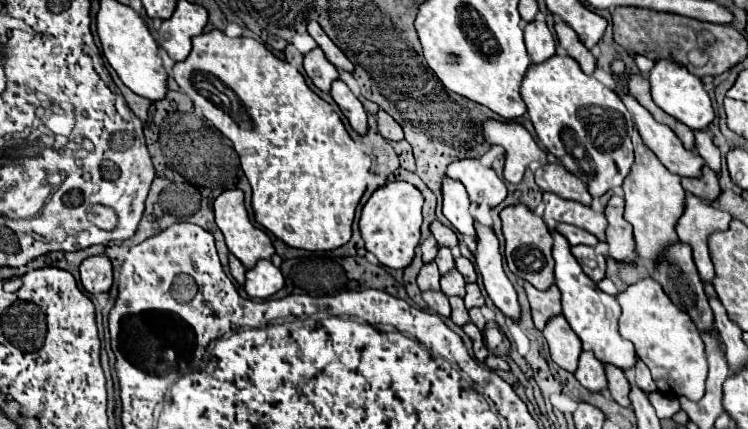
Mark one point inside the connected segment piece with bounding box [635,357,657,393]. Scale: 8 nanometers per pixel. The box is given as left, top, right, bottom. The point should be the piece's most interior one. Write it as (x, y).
(642, 376)

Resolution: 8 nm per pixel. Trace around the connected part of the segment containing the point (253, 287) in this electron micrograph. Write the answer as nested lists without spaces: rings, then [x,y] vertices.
[[[259,261],[253,269],[247,271],[245,291],[249,297],[267,299],[283,287],[283,273],[271,261]]]

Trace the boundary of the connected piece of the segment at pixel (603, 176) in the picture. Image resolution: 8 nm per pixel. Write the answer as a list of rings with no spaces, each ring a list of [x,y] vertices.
[[[553,55],[547,61],[533,63],[527,69],[519,93],[527,105],[527,113],[535,127],[535,133],[543,141],[545,149],[555,155],[567,171],[587,183],[593,197],[601,197],[605,191],[615,189],[623,183],[633,165],[633,115],[625,109],[623,101],[617,97],[615,91],[599,83],[595,77],[585,75],[573,57]]]

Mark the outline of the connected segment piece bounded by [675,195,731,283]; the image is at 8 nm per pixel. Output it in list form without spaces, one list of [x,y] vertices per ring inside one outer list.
[[[687,195],[685,211],[677,221],[675,231],[679,235],[679,241],[687,243],[693,249],[693,261],[703,283],[713,283],[715,277],[715,267],[709,251],[709,237],[715,231],[727,231],[729,223],[731,223],[729,213],[699,201],[695,195]]]

